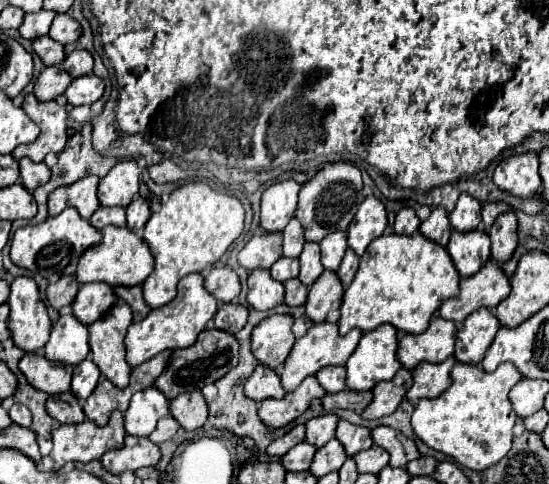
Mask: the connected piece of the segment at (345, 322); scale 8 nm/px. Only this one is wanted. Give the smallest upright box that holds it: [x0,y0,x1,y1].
[339,232,461,334]

